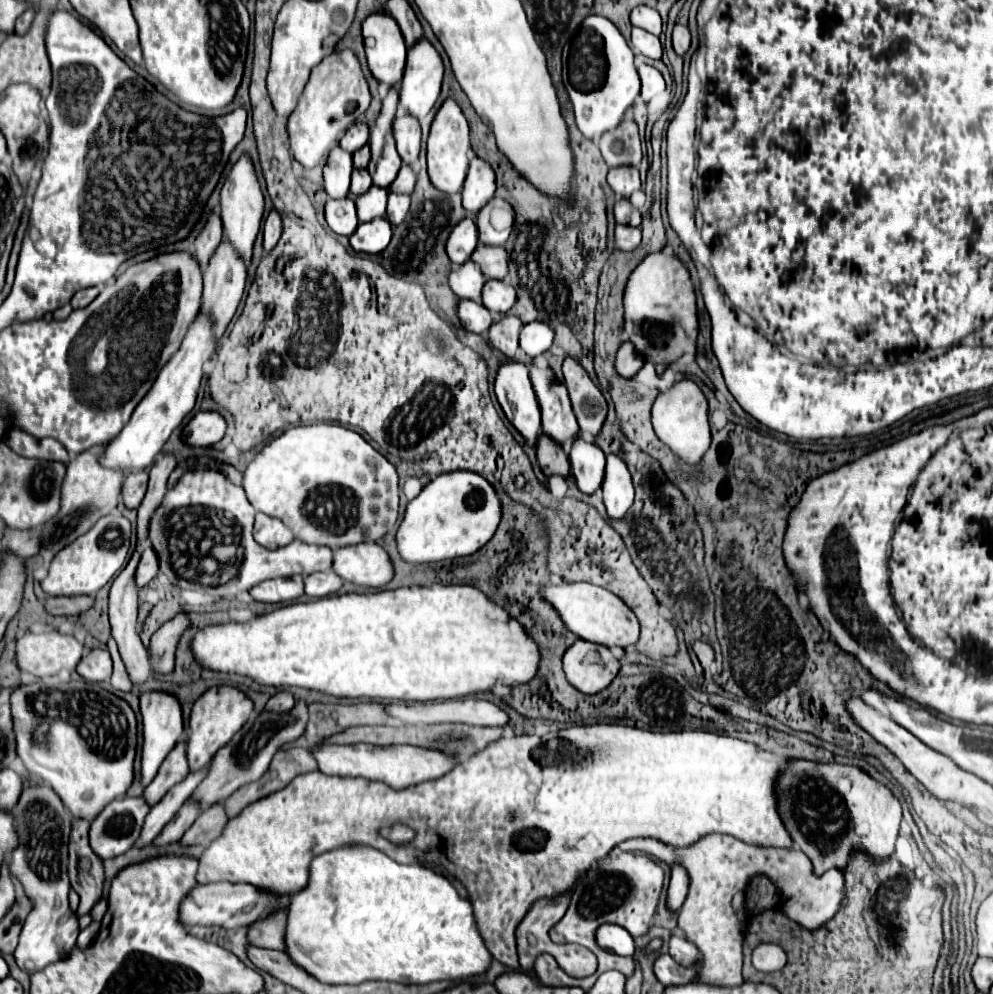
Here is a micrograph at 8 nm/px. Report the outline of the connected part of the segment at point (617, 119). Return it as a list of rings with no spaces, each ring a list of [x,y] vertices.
[[[588,16],[570,38],[568,52],[562,54],[562,80],[574,106],[578,130],[588,140],[620,126],[626,110],[640,94],[640,78],[628,42],[610,20],[600,16]]]

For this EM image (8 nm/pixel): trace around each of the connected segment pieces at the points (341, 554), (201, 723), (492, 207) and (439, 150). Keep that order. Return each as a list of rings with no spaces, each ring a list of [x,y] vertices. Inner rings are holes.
[[[360,542],[334,550],[332,570],[342,580],[366,588],[380,588],[394,574],[388,554],[376,542]]]
[[[218,686],[218,688],[210,688],[208,692],[204,692],[194,702],[192,712],[190,712],[190,722],[188,722],[190,738],[186,742],[186,756],[188,756],[190,772],[202,770],[212,760],[216,750],[232,740],[232,736],[244,726],[250,714],[252,714],[252,702],[240,690],[232,686]]]
[[[492,198],[478,214],[478,240],[488,246],[504,246],[514,226],[514,210],[502,198]]]
[[[446,100],[434,116],[428,138],[428,176],[438,190],[444,190],[444,194],[456,194],[462,190],[468,172],[468,150],[470,150],[468,122],[460,106],[454,100]]]

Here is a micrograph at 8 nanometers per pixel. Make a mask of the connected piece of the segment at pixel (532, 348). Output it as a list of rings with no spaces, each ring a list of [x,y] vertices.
[[[530,322],[520,332],[520,348],[530,356],[542,356],[554,340],[554,330],[544,322]]]

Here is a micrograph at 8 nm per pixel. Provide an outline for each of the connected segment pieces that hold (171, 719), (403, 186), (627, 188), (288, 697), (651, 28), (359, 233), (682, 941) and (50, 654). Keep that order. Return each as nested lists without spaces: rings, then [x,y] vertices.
[[[146,692],[140,696],[140,714],[142,714],[142,736],[144,736],[144,744],[142,744],[142,760],[140,760],[140,782],[142,786],[148,786],[162,760],[166,758],[166,754],[176,746],[176,742],[182,736],[184,724],[180,722],[180,704],[174,696],[164,694],[164,692]]]
[[[402,164],[400,174],[396,176],[396,182],[392,182],[392,186],[388,186],[388,192],[394,192],[394,194],[412,194],[414,184],[416,184],[416,176],[414,176],[412,168]]]
[[[620,166],[608,172],[608,184],[618,198],[630,198],[632,192],[640,190],[640,176],[638,168]]]
[[[278,692],[278,694],[274,694],[274,696],[268,700],[266,712],[278,712],[278,714],[282,714],[282,712],[292,710],[294,704],[296,704],[296,702],[294,702],[292,694],[288,694],[288,692]]]
[[[638,6],[638,8],[634,8],[630,13],[630,22],[632,26],[644,28],[644,30],[660,36],[660,28],[662,28],[660,14],[648,6]]]
[[[374,218],[368,224],[360,224],[356,232],[350,236],[350,246],[356,252],[366,252],[366,254],[380,254],[392,236],[390,222],[386,218]]]
[[[672,934],[670,936],[670,956],[680,964],[696,964],[700,954],[698,954],[698,948],[692,942],[688,942],[684,936]]]
[[[56,630],[40,634],[26,632],[22,638],[18,638],[16,644],[18,666],[36,678],[54,676],[62,668],[70,672],[76,670],[84,650],[86,648],[80,640]]]

